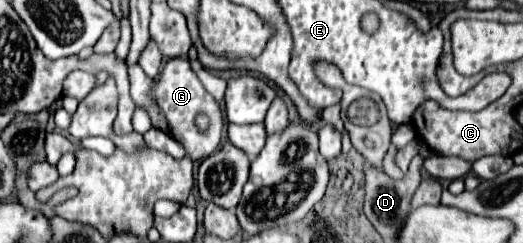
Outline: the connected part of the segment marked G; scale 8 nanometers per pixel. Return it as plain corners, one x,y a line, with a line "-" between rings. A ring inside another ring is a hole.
173,58
167,60
159,82
157,82
157,102
161,106
161,110
165,112
173,134
179,138
179,142
185,146
187,154
191,160
201,160
211,156
219,142
221,142
221,130
223,130
223,114
221,114
221,106
215,102
215,98
205,90
205,86
201,84
201,80
197,78
197,74
193,72
191,64
187,58
-
205,112
211,118
211,126
205,134
199,134
195,130
195,114

